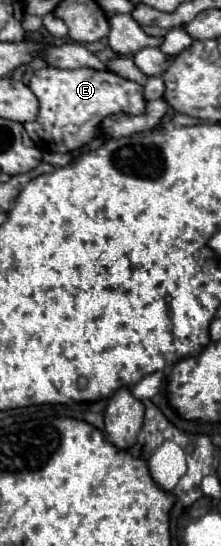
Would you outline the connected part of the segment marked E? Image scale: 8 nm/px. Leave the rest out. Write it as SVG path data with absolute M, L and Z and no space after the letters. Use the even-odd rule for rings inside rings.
M55 66L41 68L33 74L29 88L41 102L35 122L27 122L25 130L43 152L73 152L87 146L101 134L101 122L111 114L143 114L143 86L121 78L111 70L61 70Z

